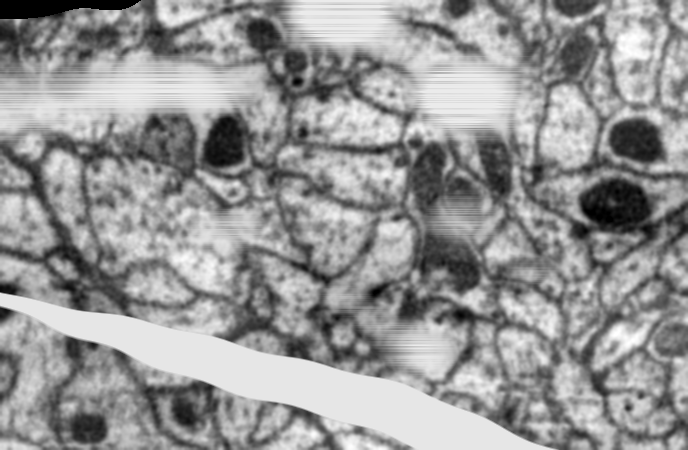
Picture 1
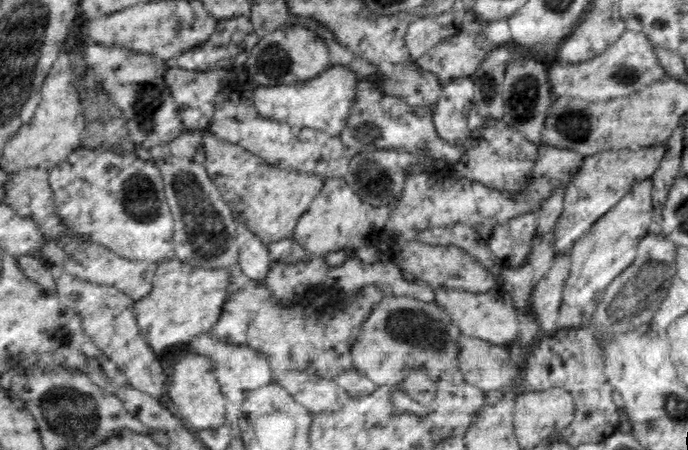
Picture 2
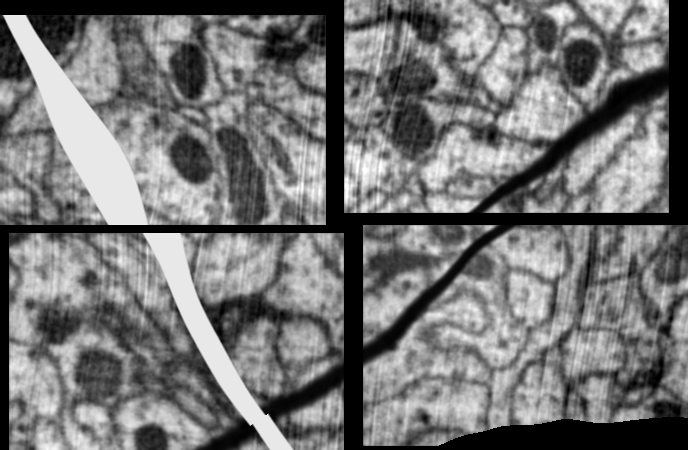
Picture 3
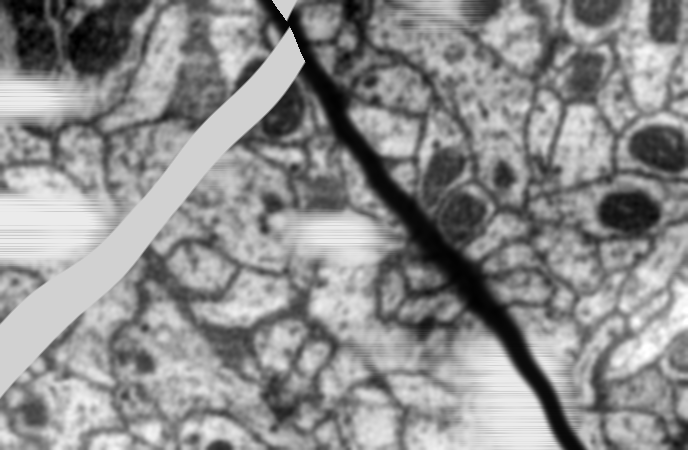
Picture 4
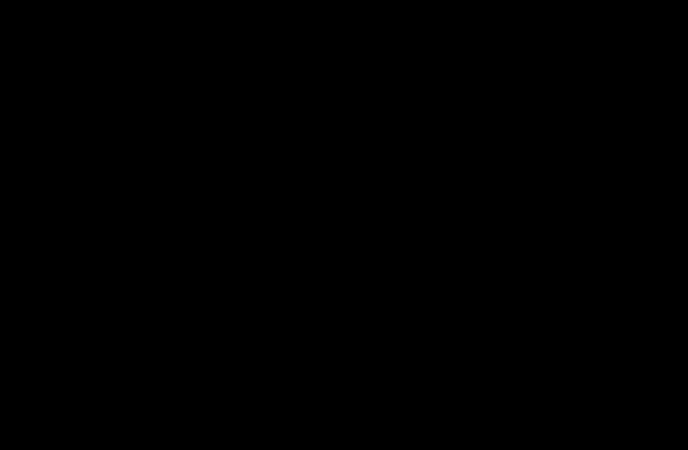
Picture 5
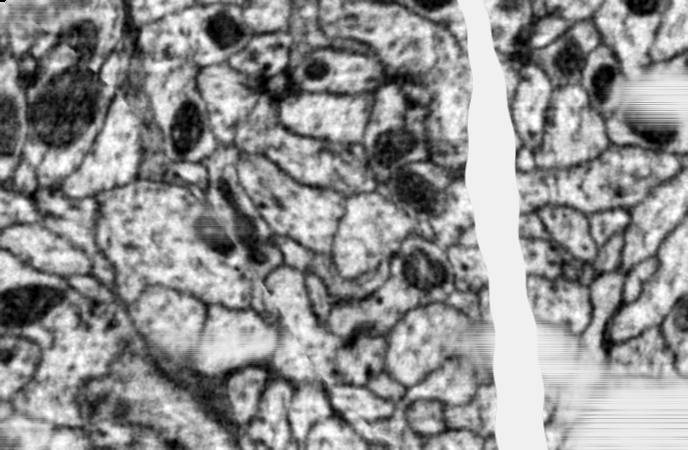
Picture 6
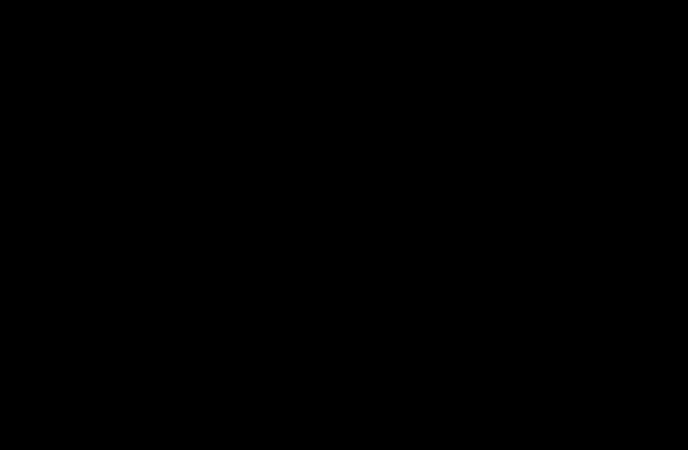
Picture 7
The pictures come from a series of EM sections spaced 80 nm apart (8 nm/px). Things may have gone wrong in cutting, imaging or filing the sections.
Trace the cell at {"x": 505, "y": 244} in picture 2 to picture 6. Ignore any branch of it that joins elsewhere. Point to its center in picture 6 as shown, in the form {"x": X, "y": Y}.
{"x": 603, "y": 226}

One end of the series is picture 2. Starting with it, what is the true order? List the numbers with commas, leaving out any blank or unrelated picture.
2, 3, 6, 4, 1

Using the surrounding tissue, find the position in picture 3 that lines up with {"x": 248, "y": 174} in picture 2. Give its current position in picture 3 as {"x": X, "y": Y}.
{"x": 290, "y": 137}

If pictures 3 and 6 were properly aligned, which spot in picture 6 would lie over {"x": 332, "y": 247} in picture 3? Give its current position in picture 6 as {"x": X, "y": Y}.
{"x": 321, "y": 289}

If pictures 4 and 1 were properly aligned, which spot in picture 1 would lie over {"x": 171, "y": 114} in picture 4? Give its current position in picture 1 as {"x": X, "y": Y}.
{"x": 150, "y": 153}

